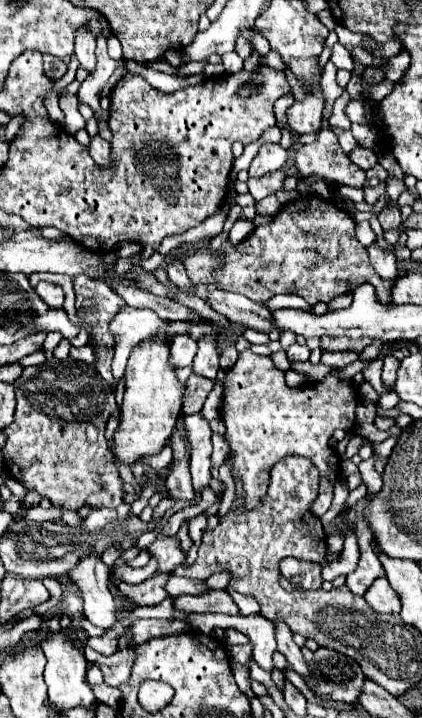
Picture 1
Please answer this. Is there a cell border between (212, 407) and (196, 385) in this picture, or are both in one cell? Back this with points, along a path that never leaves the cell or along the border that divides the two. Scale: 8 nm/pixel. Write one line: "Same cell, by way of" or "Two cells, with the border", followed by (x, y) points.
Two cells, with the border (200, 413), (207, 398), (210, 396), (211, 390), (216, 386), (216, 381)

